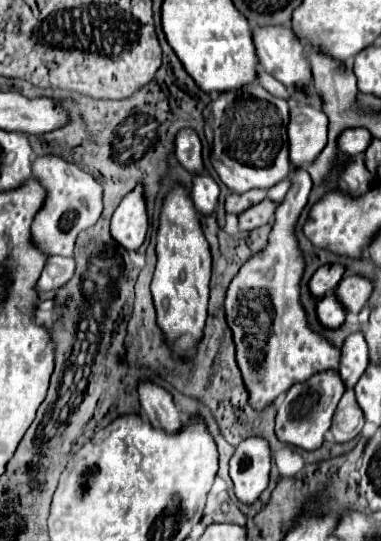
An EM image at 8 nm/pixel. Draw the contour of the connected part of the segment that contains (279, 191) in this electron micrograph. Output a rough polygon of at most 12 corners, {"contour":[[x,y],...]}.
{"contour":[[290,177],[268,189],[268,197],[282,201],[290,187]]}

